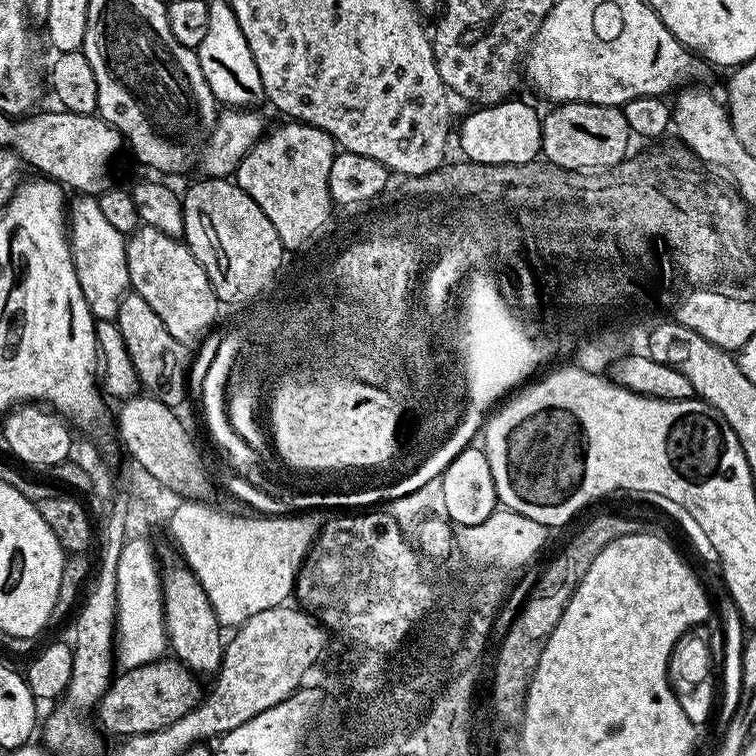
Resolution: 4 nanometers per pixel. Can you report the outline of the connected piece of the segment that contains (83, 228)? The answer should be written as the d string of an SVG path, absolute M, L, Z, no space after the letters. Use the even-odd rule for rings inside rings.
M80 194L70 204L70 219L66 225L68 242L72 246L72 261L78 274L78 286L86 298L96 320L115 320L120 299L129 291L128 263L126 262L125 233L114 230L98 206L96 196Z

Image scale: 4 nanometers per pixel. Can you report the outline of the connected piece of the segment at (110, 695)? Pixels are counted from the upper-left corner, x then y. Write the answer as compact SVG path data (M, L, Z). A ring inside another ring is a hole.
M161 658L140 668L121 671L113 679L94 709L94 720L101 729L113 732L116 738L150 734L178 722L202 699L197 673L191 672L175 658ZM121 675L121 676L120 676ZM100 724L101 725L100 725Z

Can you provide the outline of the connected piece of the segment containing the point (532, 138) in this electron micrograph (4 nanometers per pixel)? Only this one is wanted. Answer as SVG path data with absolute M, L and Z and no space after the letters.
M509 98L498 104L477 107L464 121L459 121L460 148L467 159L476 164L521 164L537 159L541 155L544 146L544 125L541 113L536 113L524 100Z

